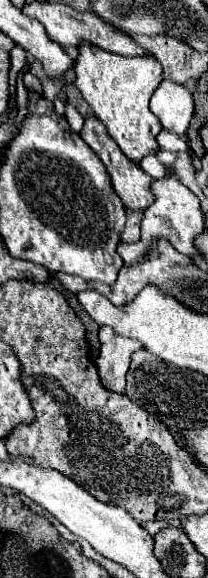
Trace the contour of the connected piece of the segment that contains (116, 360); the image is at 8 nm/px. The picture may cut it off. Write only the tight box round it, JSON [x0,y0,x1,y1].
[95,326,143,392]

